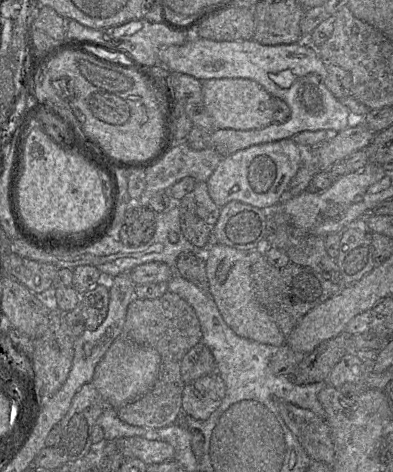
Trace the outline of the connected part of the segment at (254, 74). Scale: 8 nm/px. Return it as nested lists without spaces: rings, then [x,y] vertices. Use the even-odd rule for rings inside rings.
[[[191,36],[182,45],[161,47],[158,52],[158,61],[170,72],[190,75],[198,80],[221,78],[244,78],[260,84],[271,96],[284,101],[290,108],[290,117],[283,123],[272,123],[267,127],[252,130],[215,129],[211,133],[212,146],[223,156],[253,145],[270,143],[282,139],[291,139],[302,131],[325,130],[338,133],[346,129],[353,122],[349,109],[342,105],[325,85],[326,66],[318,55],[317,49],[306,40],[288,45],[262,45],[255,40],[245,41],[213,41]]]

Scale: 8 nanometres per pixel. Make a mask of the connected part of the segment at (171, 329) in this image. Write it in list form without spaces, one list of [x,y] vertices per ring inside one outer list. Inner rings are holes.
[[[167,291],[156,299],[134,298],[128,305],[122,336],[157,350],[161,356],[158,378],[152,389],[138,399],[116,409],[119,419],[129,425],[158,430],[174,423],[181,410],[184,382],[181,361],[202,340],[199,320],[193,308],[180,296]]]

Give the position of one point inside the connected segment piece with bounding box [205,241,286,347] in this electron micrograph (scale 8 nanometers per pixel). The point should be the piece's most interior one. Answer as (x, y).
(228, 270)

